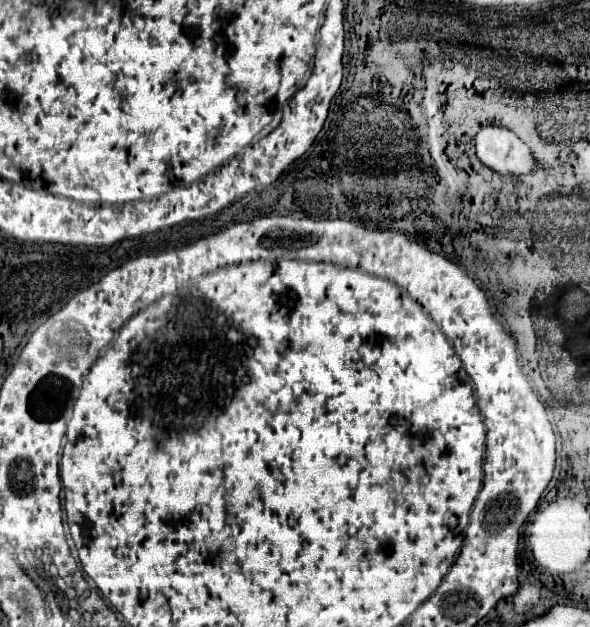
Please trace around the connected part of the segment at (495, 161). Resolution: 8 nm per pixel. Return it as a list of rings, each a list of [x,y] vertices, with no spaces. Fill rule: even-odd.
[[[484,127],[476,135],[476,155],[484,165],[504,177],[522,177],[536,169],[530,149],[508,129]]]

